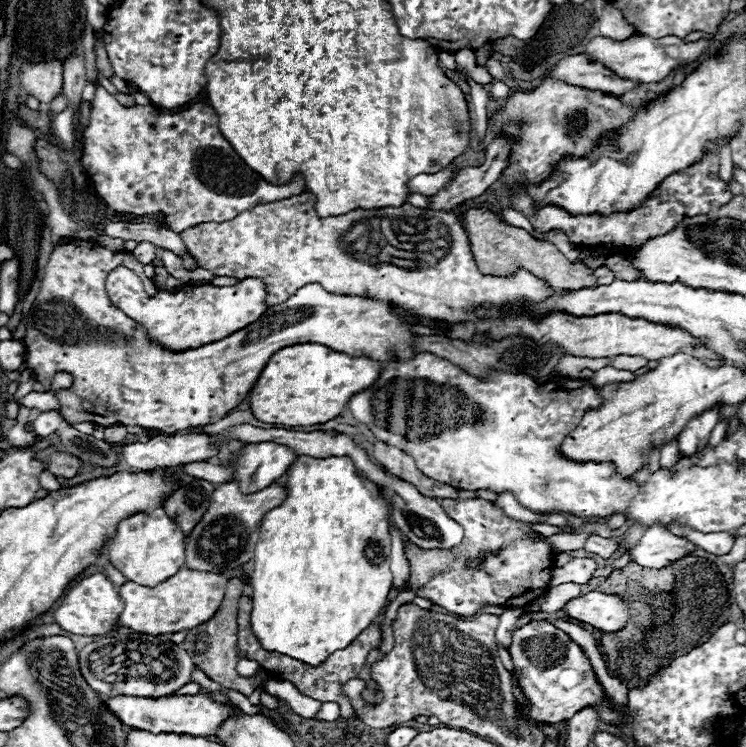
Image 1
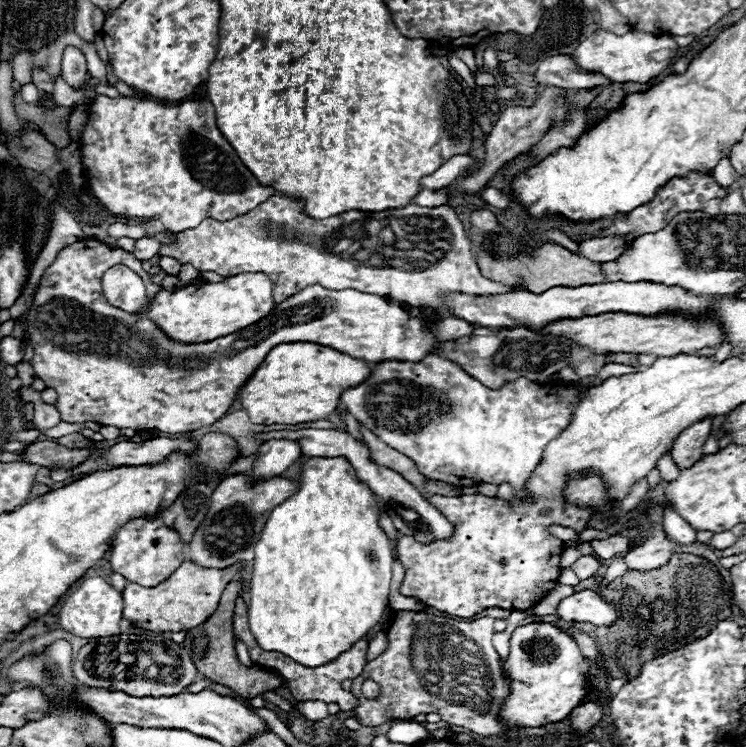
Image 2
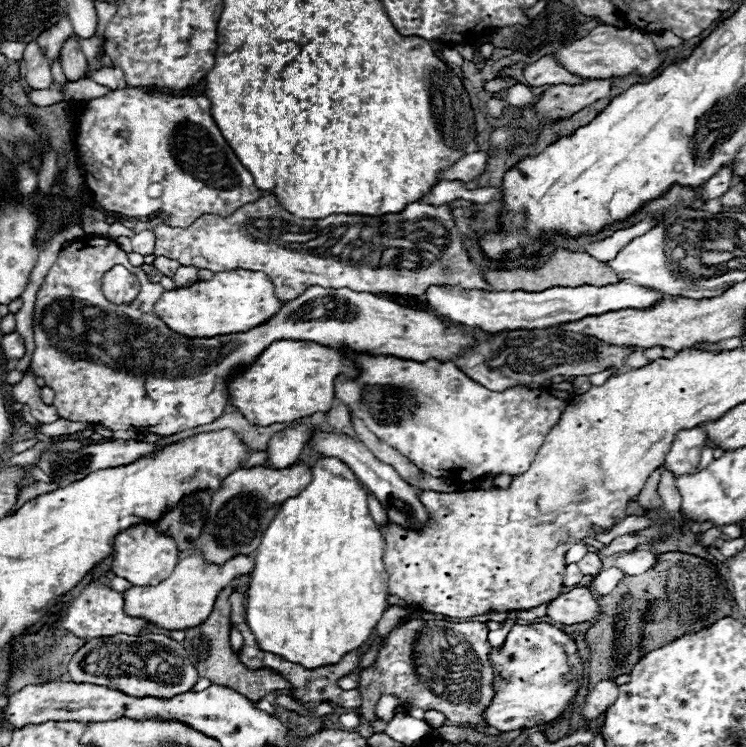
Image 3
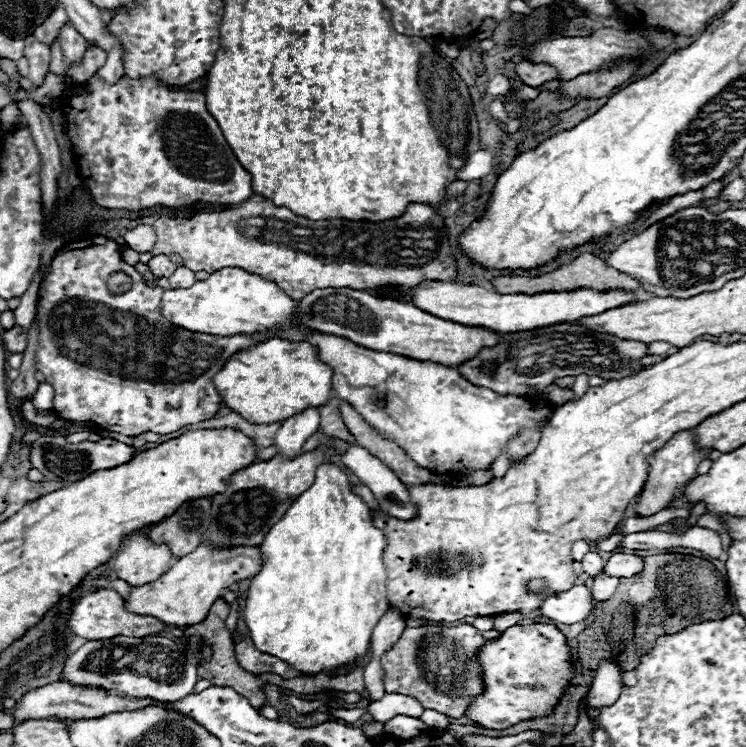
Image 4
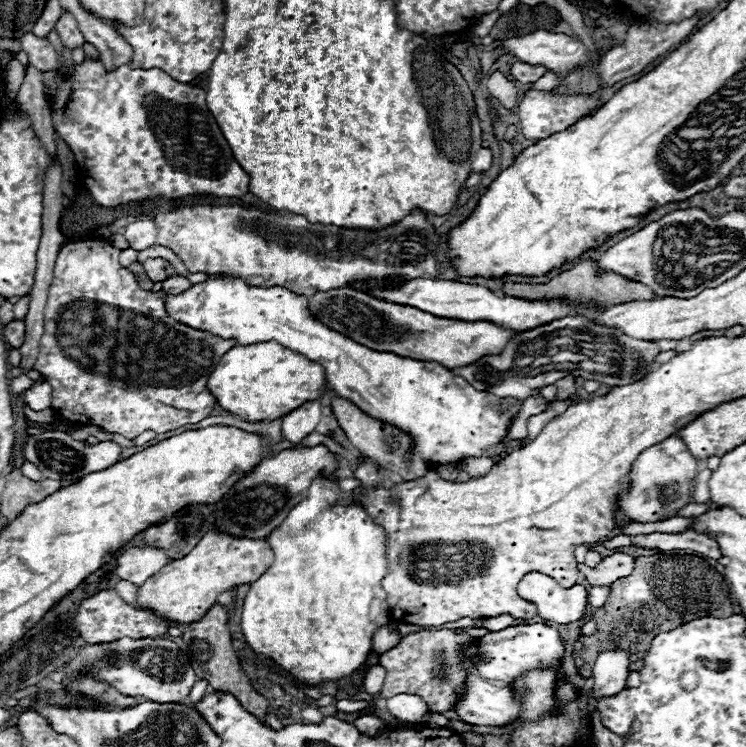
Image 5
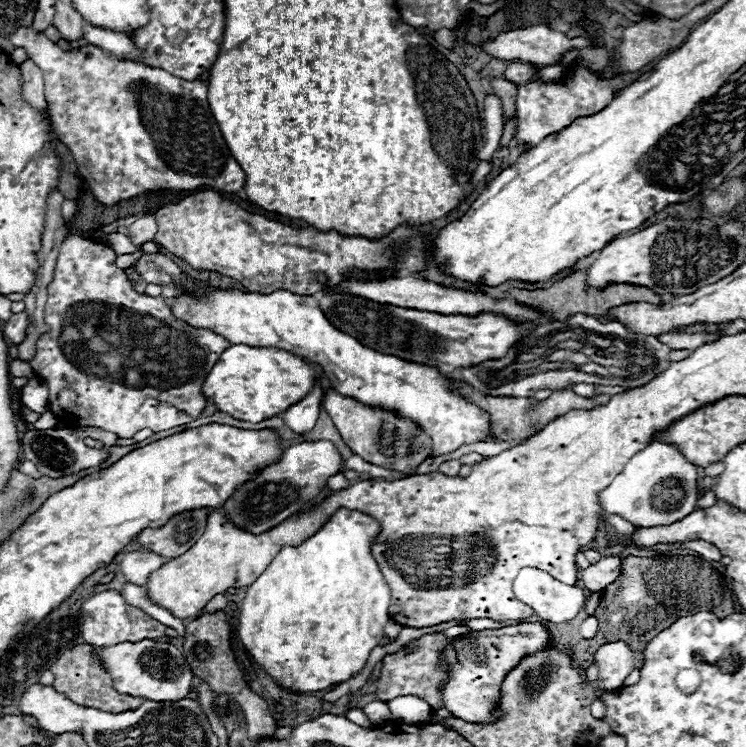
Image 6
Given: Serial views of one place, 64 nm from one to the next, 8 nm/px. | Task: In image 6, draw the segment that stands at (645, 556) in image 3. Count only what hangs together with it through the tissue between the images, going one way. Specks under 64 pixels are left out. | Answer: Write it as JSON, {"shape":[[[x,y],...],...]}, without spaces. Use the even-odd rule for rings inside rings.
{"shape":[[[604,556],[598,564],[592,564],[582,570],[582,584],[590,592],[604,590],[622,574],[622,556]]]}

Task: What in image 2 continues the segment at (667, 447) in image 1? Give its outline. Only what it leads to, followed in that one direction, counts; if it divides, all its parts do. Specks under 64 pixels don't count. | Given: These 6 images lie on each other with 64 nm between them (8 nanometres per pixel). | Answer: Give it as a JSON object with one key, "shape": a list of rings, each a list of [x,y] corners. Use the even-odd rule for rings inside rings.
{"shape":[[[668,450],[660,460],[658,460],[658,470],[660,470],[660,474],[662,474],[662,478],[664,480],[676,480],[678,478],[678,474],[680,474],[680,470],[678,470],[678,466],[676,466],[676,462],[674,462],[674,458],[672,458],[672,450]]]}

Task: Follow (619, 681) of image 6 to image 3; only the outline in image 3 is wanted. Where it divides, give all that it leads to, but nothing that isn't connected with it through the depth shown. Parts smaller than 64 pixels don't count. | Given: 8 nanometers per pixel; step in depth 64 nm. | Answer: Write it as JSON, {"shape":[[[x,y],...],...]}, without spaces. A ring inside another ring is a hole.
{"shape":[[[602,680],[594,686],[594,690],[586,696],[586,702],[578,708],[578,714],[584,722],[596,720],[598,716],[602,716],[606,712],[606,708],[610,704],[614,704],[614,700],[618,698],[618,686],[614,680]]]}

